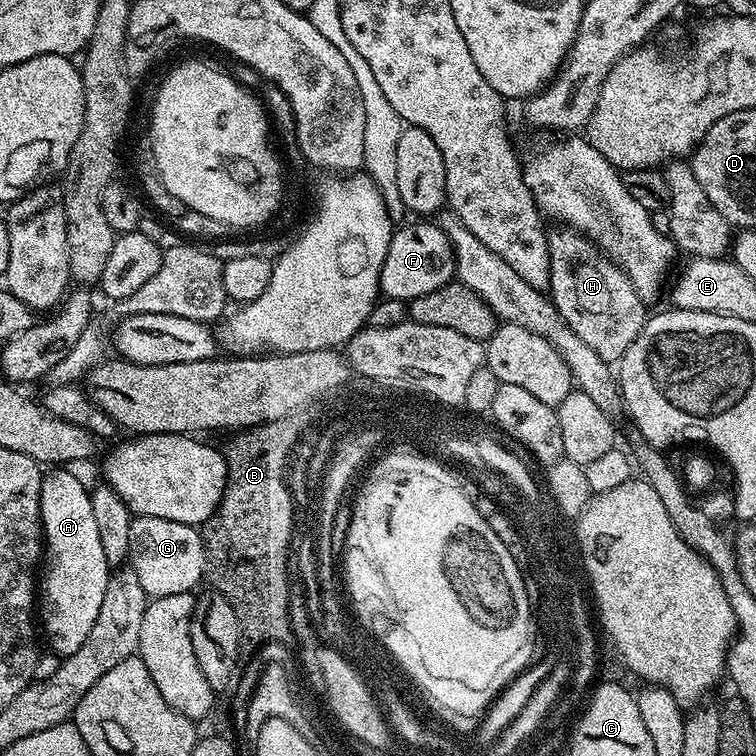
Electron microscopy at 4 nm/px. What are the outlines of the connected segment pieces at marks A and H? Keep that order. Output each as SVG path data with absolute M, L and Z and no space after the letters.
M65 470L49 472L52 473L44 476L40 491L42 575L38 580L38 620L42 625L43 639L44 636L48 639L47 647L63 658L74 654L74 650L78 650L78 646L86 642L86 634L94 630L94 622L98 622L98 610L102 607L102 598L108 589L110 569L106 554L102 551L102 536L98 534L94 510L90 506L91 491Z
M567 226L549 231L548 254L550 256L550 282L547 291L558 314L570 330L578 334L607 362L619 362L630 350L634 338L644 329L645 301L634 290L630 278L612 263L587 236Z

